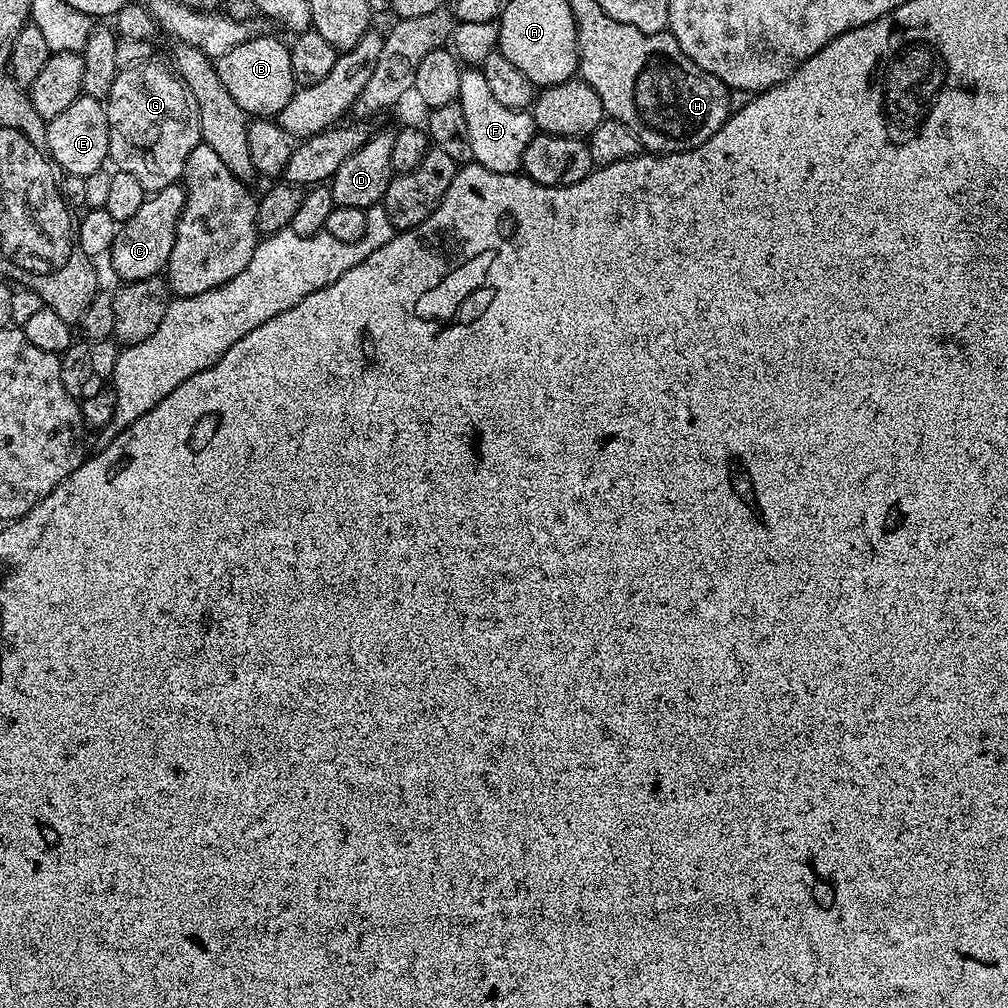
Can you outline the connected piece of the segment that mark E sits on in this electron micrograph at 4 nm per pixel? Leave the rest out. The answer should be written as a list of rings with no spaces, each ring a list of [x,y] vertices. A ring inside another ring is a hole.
[[[81,94],[77,100],[70,102],[70,106],[66,106],[66,110],[62,110],[62,114],[58,114],[58,118],[47,121],[46,127],[48,130],[48,155],[53,165],[61,173],[85,177],[101,171],[105,167],[104,163],[106,165],[109,163],[108,114],[101,101]]]

